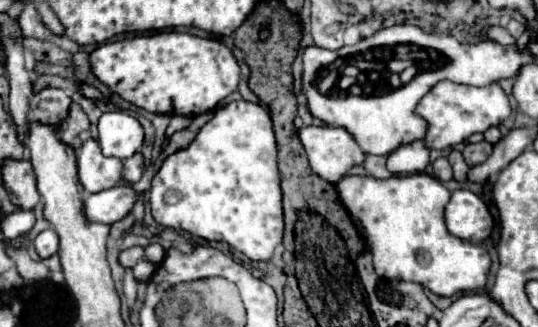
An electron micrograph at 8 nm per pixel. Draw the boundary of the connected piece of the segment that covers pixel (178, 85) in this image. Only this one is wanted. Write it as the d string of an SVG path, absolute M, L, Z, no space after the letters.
M175 30L100 44L90 52L90 66L110 92L154 114L198 116L212 112L240 82L240 66L222 42Z

